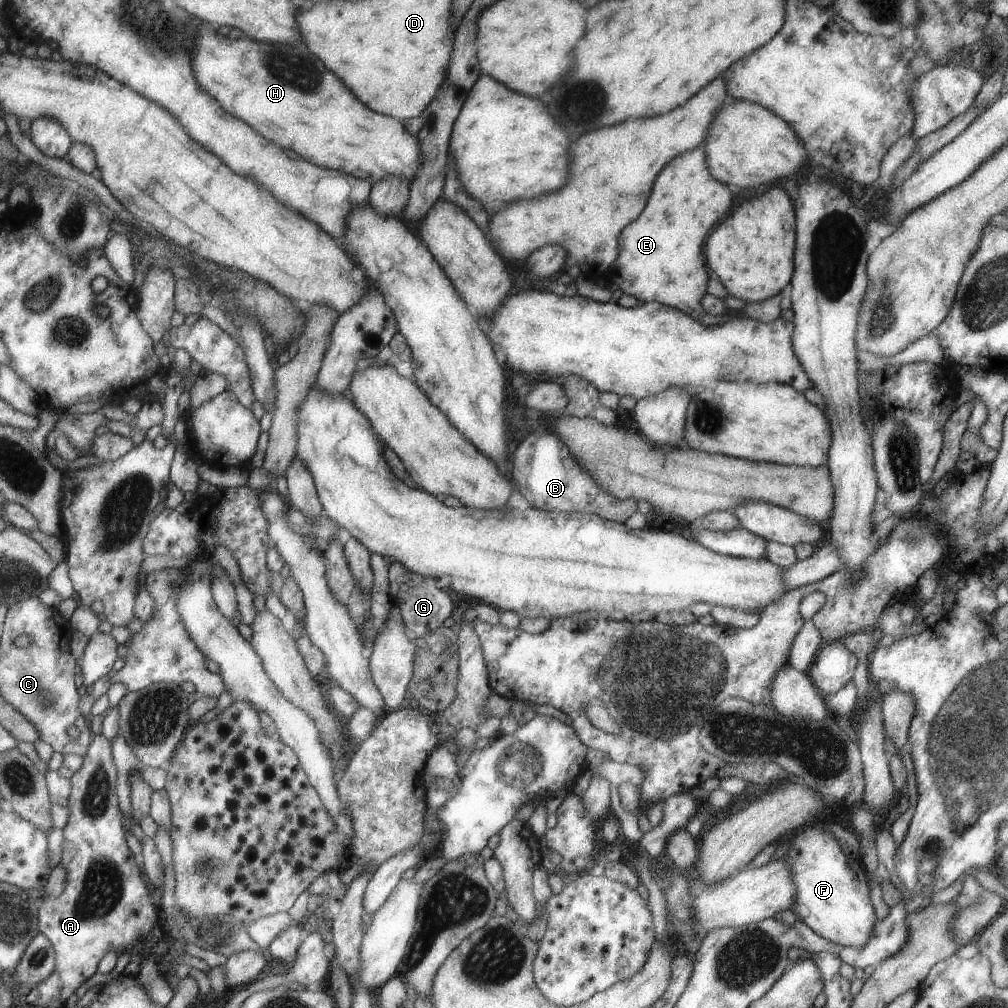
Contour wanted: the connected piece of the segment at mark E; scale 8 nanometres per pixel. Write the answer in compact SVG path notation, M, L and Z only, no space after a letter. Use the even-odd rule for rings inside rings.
M701 146L682 152L661 167L661 174L654 178L645 206L635 220L626 224L617 237L617 256L612 262L612 276L617 280L613 286L622 294L629 294L643 303L658 302L693 318L701 318L701 299L707 294L707 268L703 260L703 240L717 220L731 208L731 194L727 186L713 180L705 168L705 153Z

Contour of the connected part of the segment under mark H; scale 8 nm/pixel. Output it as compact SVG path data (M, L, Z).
M199 24L199 36L197 36L197 40L195 40L195 46L197 46L197 50L195 50L195 58L193 58L195 62L192 62L192 67L201 86L203 86L207 92L210 92L211 96L214 96L230 115L243 119L245 122L249 122L249 124L253 124L253 128L257 128L257 132L261 132L265 138L273 140L275 144L281 144L285 150L293 150L293 152L297 152L301 158L305 158L305 160L317 164L317 166L321 166L321 168L333 168L333 170L349 172L349 174L361 176L361 178L367 178L367 176L369 176L372 180L372 184L387 175L397 175L409 180L414 177L419 162L416 136L404 132L402 121L399 122L399 120L395 120L395 118L387 118L387 116L381 116L381 114L375 114L375 112L367 110L345 86L341 86L341 82L339 82L331 72L325 70L325 66L321 64L319 58L313 60L313 52L307 48L305 42L291 41L290 43L271 44L271 42L259 42L259 40L251 36L249 36L249 38L233 40L233 38L221 36L217 30L213 30L213 28L207 26L207 24Z

